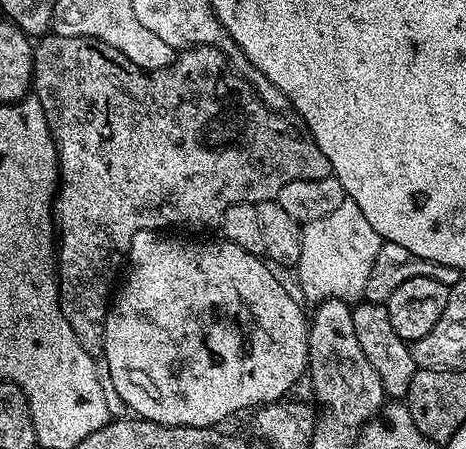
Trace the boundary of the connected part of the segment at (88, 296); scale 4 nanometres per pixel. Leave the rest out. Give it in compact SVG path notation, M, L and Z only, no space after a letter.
M47 34L33 45L34 74L32 92L38 97L40 106L44 106L44 114L48 118L50 133L58 151L58 175L60 183L52 201L52 215L56 229L56 271L58 274L58 301L64 318L68 318L68 326L72 326L72 334L76 334L76 342L84 346L84 350L95 358L102 356L104 346L104 330L106 329L106 313L112 303L110 283L114 280L114 267L127 259L130 243L137 232L147 230L166 230L169 224L178 228L206 228L209 224L217 225L228 206L237 204L259 205L264 200L277 197L278 191L288 182L297 180L315 180L331 175L328 158L316 146L310 133L293 115L285 116L282 112L273 112L242 76L237 76L230 69L221 47L213 44L195 44L192 48L181 49L174 61L168 66L147 72L145 68L136 66L116 46L108 46L108 42L100 42L94 36L56 36Z

